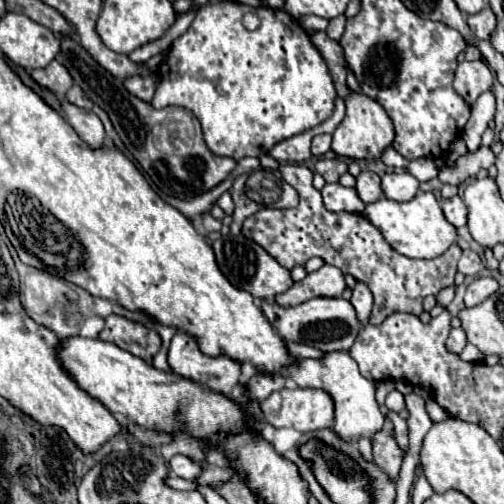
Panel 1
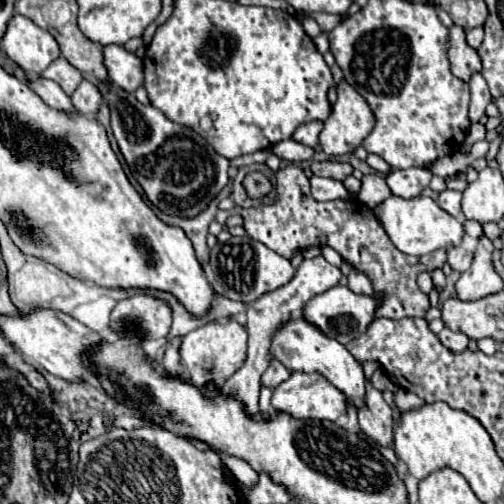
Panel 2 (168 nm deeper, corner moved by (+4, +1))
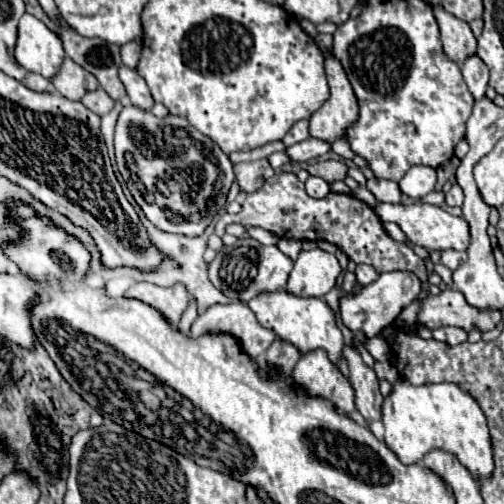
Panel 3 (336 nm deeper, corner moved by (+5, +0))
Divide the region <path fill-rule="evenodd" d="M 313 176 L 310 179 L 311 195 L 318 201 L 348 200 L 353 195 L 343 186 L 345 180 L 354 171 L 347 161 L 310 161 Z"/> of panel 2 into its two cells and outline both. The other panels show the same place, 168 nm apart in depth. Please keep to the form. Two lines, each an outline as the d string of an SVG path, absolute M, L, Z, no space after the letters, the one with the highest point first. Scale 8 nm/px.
M310 161L311 172L314 176L321 176L324 178L333 178L333 180L338 180L343 182L350 174L354 171L354 166L347 161Z
M311 176L310 190L313 198L318 201L348 200L353 197L353 195L345 189L341 181L321 176Z

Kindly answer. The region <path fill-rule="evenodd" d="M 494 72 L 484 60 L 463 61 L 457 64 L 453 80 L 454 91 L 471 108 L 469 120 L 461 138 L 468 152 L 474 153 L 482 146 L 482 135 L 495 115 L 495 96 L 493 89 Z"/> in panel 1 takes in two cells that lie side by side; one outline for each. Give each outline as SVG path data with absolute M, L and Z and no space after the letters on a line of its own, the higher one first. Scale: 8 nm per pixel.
M484 60L463 61L457 64L453 80L454 91L472 109L475 100L487 91L492 91L494 72Z
M492 91L482 93L475 100L474 107L470 110L469 120L465 125L461 138L466 143L468 152L474 153L482 146L482 135L489 126L489 121L495 115L495 96Z

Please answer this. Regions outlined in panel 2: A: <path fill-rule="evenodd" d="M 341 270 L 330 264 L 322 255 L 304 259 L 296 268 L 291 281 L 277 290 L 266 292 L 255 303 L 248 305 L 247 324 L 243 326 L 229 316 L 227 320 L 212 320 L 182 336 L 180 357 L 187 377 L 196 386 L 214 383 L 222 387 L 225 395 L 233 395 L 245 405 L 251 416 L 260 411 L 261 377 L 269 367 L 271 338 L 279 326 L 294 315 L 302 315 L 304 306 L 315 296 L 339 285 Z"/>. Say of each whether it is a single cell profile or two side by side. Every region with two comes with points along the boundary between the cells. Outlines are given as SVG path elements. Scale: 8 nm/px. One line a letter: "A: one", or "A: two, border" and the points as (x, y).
A: two, border (246, 326), (247, 350), (244, 362), (223, 383), (222, 387)

